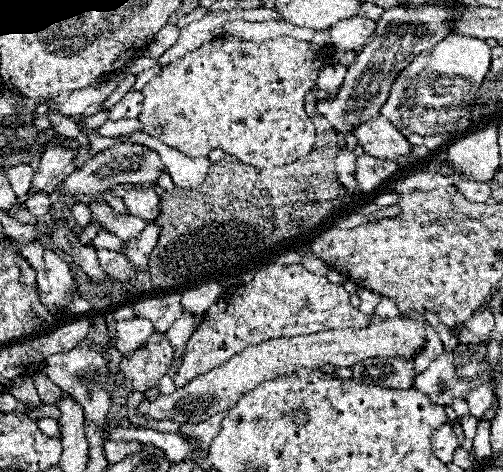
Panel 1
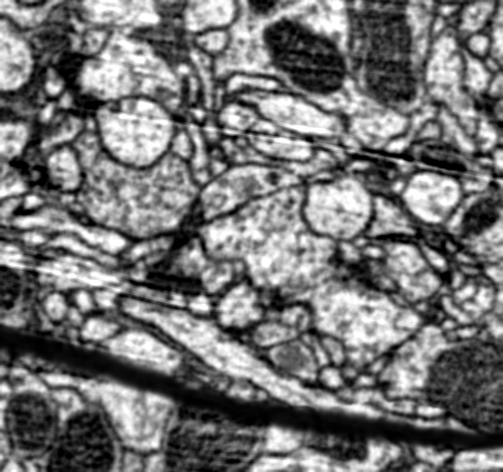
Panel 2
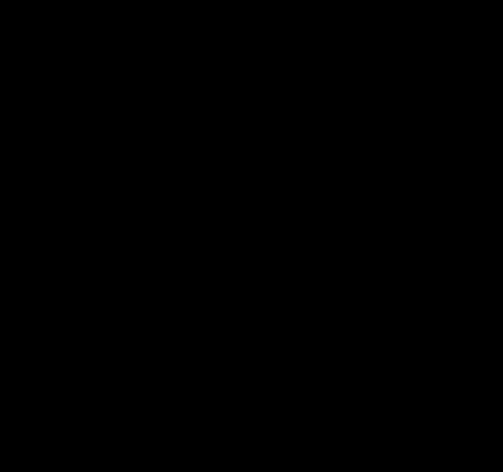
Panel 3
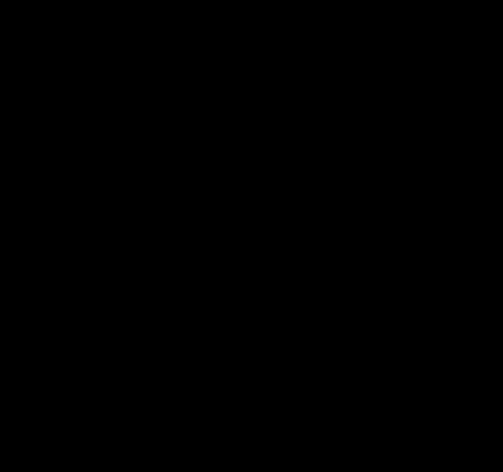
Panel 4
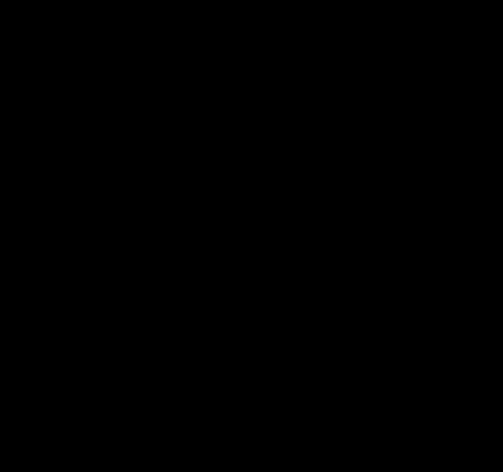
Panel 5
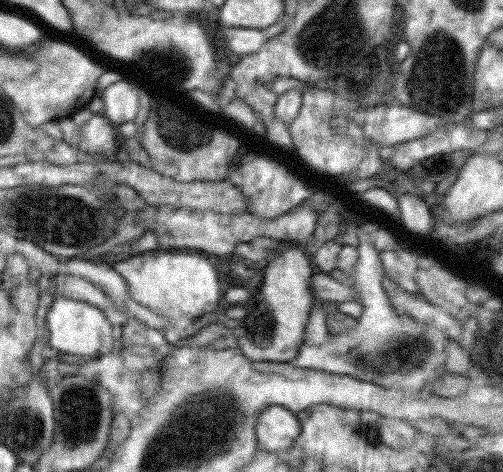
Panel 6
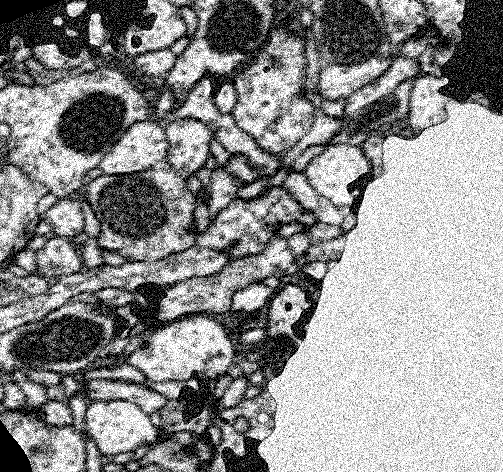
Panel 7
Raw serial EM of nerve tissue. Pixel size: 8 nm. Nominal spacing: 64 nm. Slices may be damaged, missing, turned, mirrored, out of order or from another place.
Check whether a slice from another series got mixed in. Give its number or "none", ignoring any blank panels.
1

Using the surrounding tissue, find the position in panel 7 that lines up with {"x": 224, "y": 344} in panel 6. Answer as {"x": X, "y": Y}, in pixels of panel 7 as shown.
{"x": 259, "y": 388}

